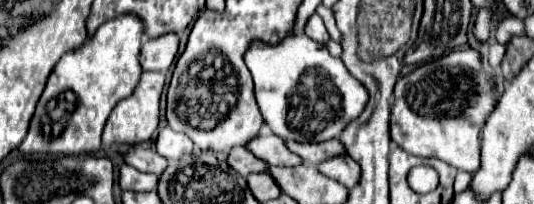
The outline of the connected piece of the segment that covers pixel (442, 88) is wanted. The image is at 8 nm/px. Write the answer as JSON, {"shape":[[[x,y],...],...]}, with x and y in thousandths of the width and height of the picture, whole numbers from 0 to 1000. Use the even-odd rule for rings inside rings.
{"shape":[[[893,240],[848,250],[747,377],[732,534],[732,681],[770,760],[818,770],[886,858],[901,819],[897,642],[927,505],[931,446],[901,260]]]}

